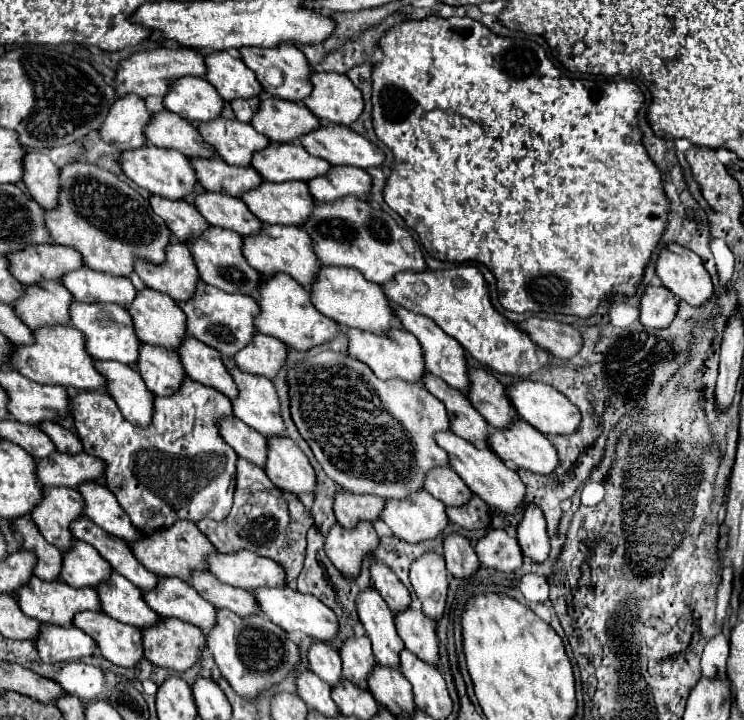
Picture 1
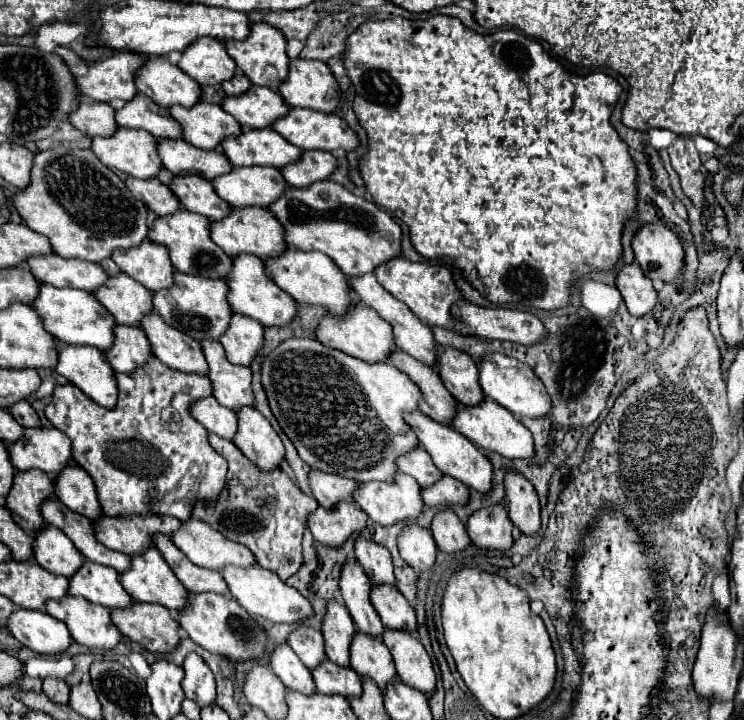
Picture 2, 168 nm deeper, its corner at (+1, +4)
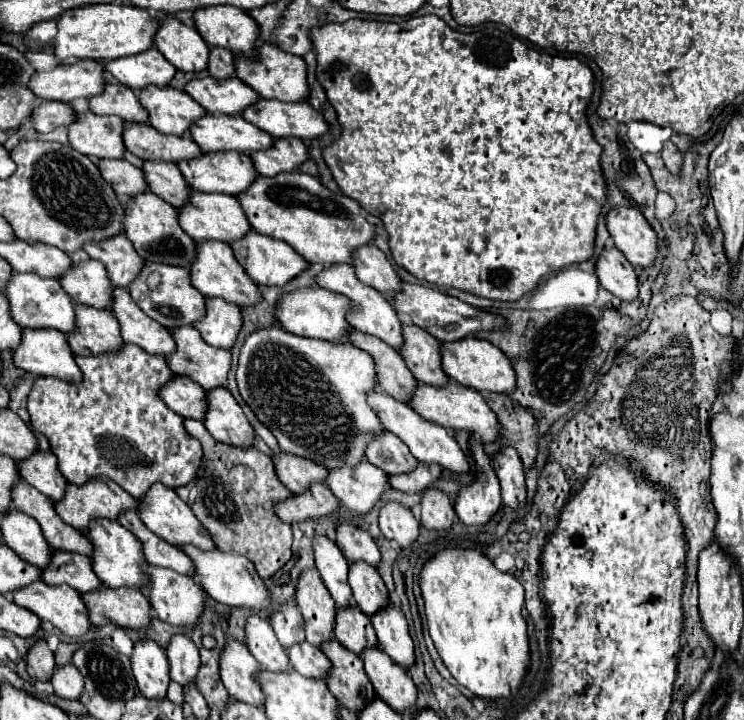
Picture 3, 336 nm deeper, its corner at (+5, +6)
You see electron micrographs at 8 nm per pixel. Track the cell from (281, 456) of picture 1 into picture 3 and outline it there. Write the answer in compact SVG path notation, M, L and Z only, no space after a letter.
M224 387L206 391L204 427L216 441L234 447L252 447L254 429L244 417L240 405Z

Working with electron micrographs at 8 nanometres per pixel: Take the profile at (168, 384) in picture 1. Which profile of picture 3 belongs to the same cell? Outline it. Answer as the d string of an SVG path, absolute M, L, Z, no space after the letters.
M74 305L76 325L66 333L66 341L74 355L94 355L106 349L118 349L122 337L118 333L118 321L106 309L96 309L90 305Z

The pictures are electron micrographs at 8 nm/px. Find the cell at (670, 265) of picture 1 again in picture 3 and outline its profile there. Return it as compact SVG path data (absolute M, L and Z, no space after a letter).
M618 207L606 213L606 227L614 245L636 267L650 267L656 259L656 233L636 207Z

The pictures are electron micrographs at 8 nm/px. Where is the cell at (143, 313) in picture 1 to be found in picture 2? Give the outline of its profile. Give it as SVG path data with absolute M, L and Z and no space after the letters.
M124 273L110 277L110 283L100 287L94 295L102 305L110 309L118 325L138 327L142 317L154 313L152 291L142 283L136 283L132 277L126 277Z

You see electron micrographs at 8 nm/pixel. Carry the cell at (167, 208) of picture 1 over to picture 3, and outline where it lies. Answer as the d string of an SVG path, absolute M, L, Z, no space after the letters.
M100 159L98 169L104 181L112 185L114 193L132 197L148 191L142 171L124 159Z

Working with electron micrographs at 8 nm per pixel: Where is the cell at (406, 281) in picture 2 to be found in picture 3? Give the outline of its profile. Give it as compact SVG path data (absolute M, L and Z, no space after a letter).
M374 245L358 247L352 253L352 263L350 265L354 267L356 277L362 283L378 289L386 297L392 297L394 289L398 289L398 285L402 285L400 277L392 269L392 265L386 259L386 255Z

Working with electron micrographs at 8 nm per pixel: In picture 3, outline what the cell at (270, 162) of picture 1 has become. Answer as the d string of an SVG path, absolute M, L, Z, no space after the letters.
M210 115L196 119L188 129L192 141L204 151L240 151L250 153L258 149L268 149L272 137L262 133L256 125L242 121L240 115Z

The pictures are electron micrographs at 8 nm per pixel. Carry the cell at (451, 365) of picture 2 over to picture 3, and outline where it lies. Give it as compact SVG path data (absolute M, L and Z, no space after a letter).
M404 325L402 327L404 343L398 349L400 357L404 359L406 367L412 371L412 375L428 385L442 385L448 383L446 373L440 369L440 341L430 337L424 329L418 329L416 325Z

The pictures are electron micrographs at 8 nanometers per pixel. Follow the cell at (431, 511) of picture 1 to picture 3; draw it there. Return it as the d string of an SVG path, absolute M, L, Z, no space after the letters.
M360 461L356 467L330 469L326 485L342 505L360 515L368 513L390 487L388 475L374 469L368 461Z

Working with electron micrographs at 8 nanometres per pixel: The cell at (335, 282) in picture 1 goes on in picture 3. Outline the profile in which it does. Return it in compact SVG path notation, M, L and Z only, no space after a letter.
M256 231L246 233L246 237L242 239L232 241L230 249L234 251L236 261L244 267L248 277L258 285L286 285L294 275L304 271L308 265L302 257L298 257L298 253L294 253L294 249L290 251L290 245L284 245L284 241L260 235Z

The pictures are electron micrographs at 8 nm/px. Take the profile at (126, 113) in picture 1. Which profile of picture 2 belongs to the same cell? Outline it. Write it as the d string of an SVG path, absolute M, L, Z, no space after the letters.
M82 101L80 109L74 111L74 115L70 115L70 123L88 137L114 135L118 129L116 109L110 107L108 103Z

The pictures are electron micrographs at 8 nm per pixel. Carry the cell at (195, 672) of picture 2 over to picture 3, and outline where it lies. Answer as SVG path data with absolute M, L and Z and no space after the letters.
M174 635L166 647L170 677L180 685L194 683L194 673L198 673L200 653L194 641L186 635Z

